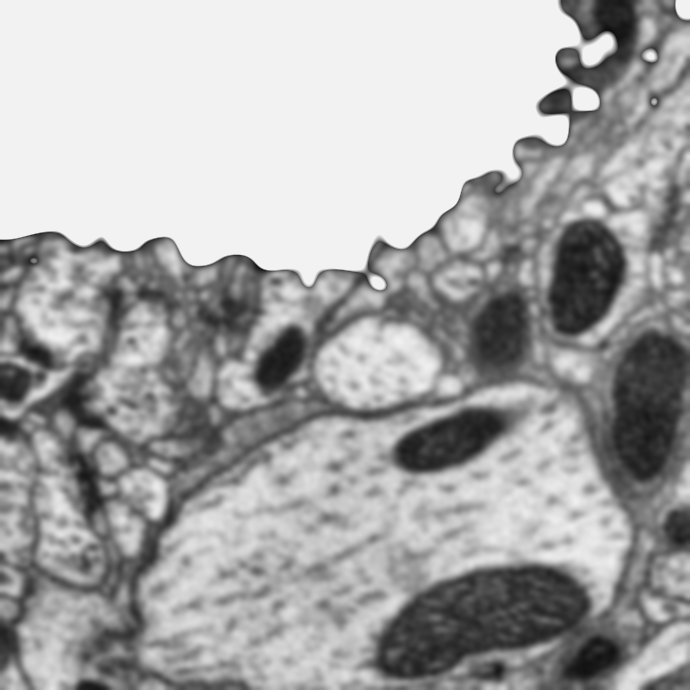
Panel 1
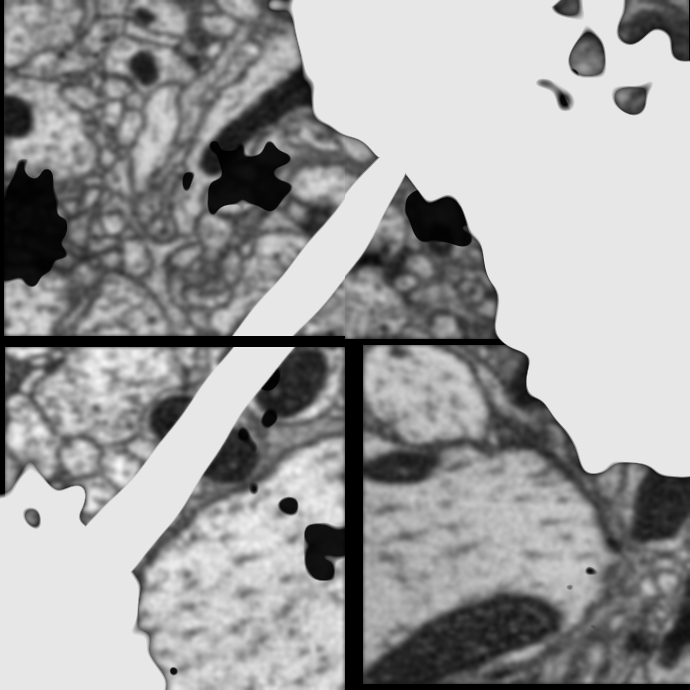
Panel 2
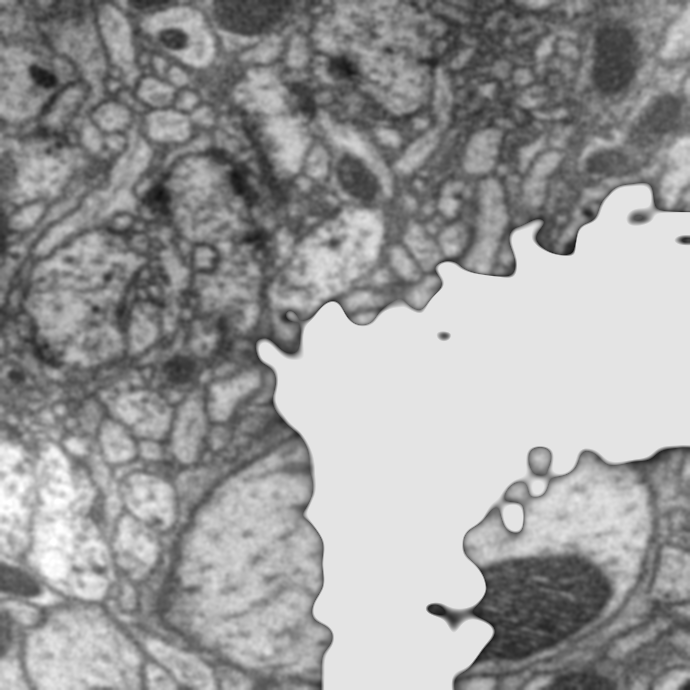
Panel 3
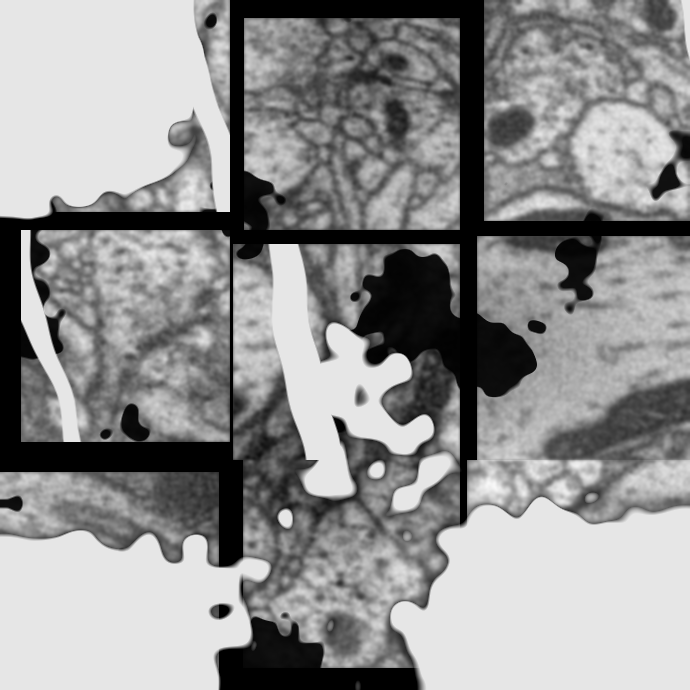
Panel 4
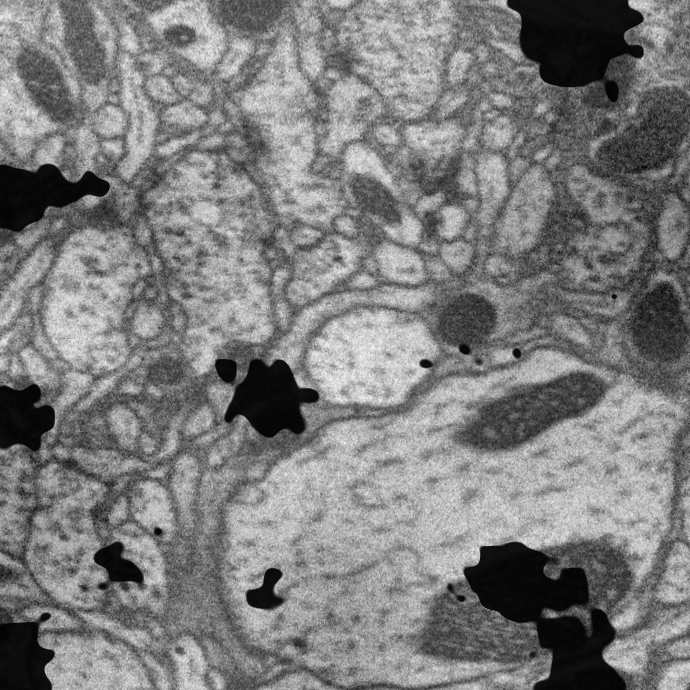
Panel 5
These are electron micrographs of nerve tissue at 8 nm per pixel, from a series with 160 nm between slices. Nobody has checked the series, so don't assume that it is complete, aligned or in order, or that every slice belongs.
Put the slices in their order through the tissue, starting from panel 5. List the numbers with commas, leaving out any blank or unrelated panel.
5, 3, 1, 2, 4

